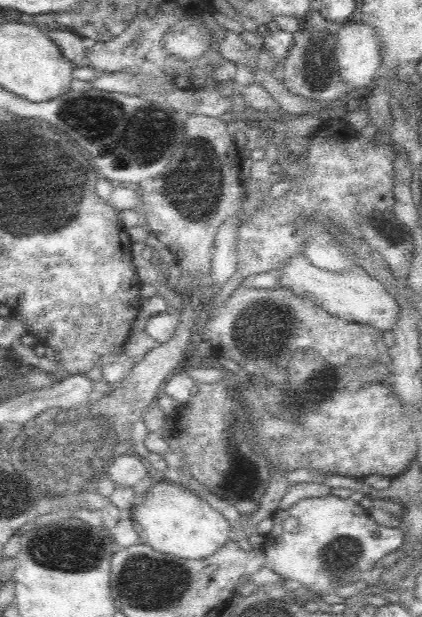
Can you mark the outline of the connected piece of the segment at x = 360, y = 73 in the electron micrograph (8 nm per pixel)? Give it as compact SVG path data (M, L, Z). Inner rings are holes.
M367 22L343 25L335 47L339 74L355 92L368 90L382 63L381 41Z

